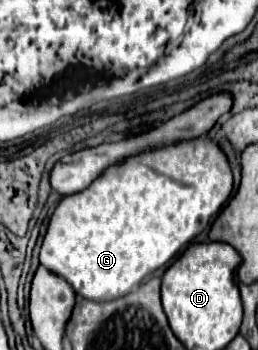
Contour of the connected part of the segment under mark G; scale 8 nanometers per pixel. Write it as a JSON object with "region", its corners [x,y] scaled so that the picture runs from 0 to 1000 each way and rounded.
{"region":[[[798,391],[744,397],[744,403],[705,403],[690,414],[651,414],[636,426],[605,426],[605,431],[574,431],[574,437],[519,443],[519,449],[488,454],[488,466],[465,466],[450,477],[426,477],[395,500],[395,511],[372,511],[372,523],[357,523],[326,546],[240,563],[240,574],[225,580],[225,591],[217,591],[202,626],[194,626],[186,666],[178,666],[171,694],[163,694],[163,711],[155,711],[155,757],[178,763],[194,780],[240,791],[287,826],[295,843],[310,843],[310,849],[326,849],[341,860],[380,860],[388,866],[388,860],[465,854],[465,849],[512,837],[574,786],[589,786],[612,763],[643,757],[659,740],[674,740],[690,717],[705,717],[752,677],[767,677],[806,649],[814,620],[829,609],[845,609],[853,591],[876,580],[876,569],[891,563],[891,551],[899,551],[899,489],[891,489],[891,471],[876,460],[876,443],[853,431],[853,420],[829,403],[814,403]]]}

